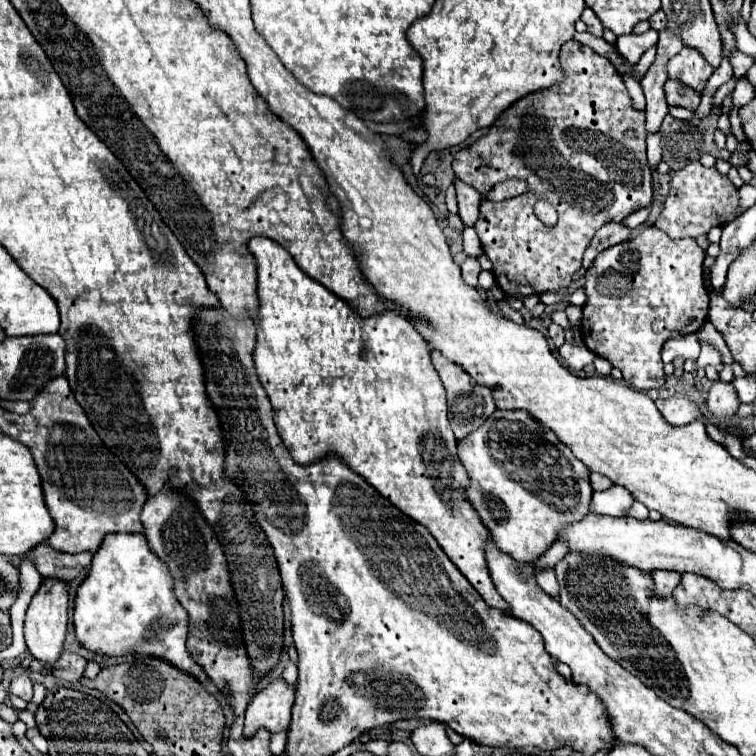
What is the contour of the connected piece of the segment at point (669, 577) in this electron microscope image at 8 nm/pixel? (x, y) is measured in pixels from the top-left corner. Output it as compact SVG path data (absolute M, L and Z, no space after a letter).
M654 571L652 579L654 579L654 595L668 597L674 591L674 587L680 583L680 573L674 573L674 571Z

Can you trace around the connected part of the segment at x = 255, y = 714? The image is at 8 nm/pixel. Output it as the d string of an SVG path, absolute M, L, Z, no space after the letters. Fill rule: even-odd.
M280 677L268 683L268 687L258 691L248 705L244 735L252 737L260 727L266 727L270 733L288 729L292 705L294 705L294 687L286 683L286 679Z

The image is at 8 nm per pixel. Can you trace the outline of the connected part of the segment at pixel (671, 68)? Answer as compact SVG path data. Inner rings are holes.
M684 47L678 55L674 55L668 61L668 79L688 85L688 87L696 89L698 93L704 91L708 77L712 73L713 68L702 57L702 53L698 53L698 49Z

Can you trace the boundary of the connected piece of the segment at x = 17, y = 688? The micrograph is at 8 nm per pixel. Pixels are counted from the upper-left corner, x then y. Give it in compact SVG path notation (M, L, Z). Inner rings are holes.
M24 673L16 675L10 683L10 693L22 697L24 701L30 701L32 699L32 681L30 681L30 677L24 675Z

